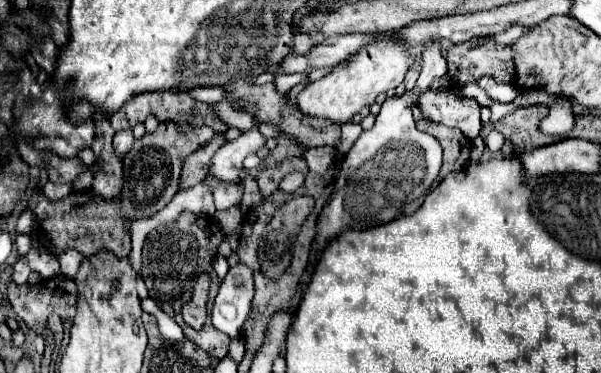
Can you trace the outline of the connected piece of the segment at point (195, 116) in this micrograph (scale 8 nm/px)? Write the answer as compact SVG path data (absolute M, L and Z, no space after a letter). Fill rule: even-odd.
M146 91L146 93L138 93L130 99L128 105L124 105L122 109L110 113L110 125L116 129L116 131L122 131L122 129L130 129L134 127L136 123L144 121L148 115L156 115L160 121L176 121L178 125L186 125L186 123L194 123L194 125L208 125L212 127L216 133L224 133L228 129L228 125L224 121L220 121L212 109L206 105L206 103L200 103L200 101L194 101L190 95L186 93L172 93L172 91Z

